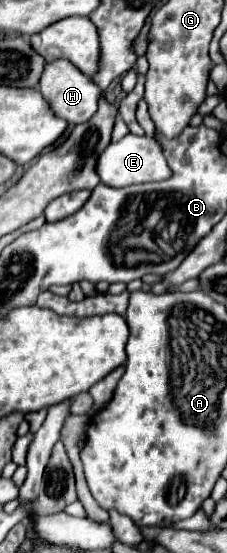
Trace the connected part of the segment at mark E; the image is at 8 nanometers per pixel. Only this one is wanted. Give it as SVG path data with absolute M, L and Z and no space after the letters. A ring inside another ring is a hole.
M128 133L116 143L110 143L98 157L98 167L96 173L100 177L100 183L108 187L128 187L136 183L146 183L146 181L162 181L170 177L170 167L166 163L166 157L162 155L162 149L158 147L156 139L150 137L138 137Z

